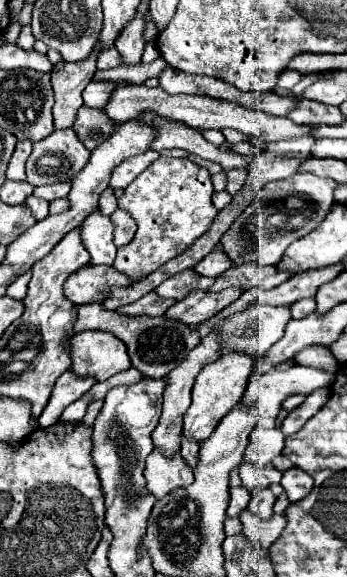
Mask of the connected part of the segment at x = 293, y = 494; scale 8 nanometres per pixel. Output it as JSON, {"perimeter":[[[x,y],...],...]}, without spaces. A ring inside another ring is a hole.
{"perimeter":[[[291,467],[283,473],[281,485],[283,485],[289,501],[295,503],[295,501],[309,495],[309,491],[313,489],[313,479],[305,471],[301,471],[299,467]]]}

